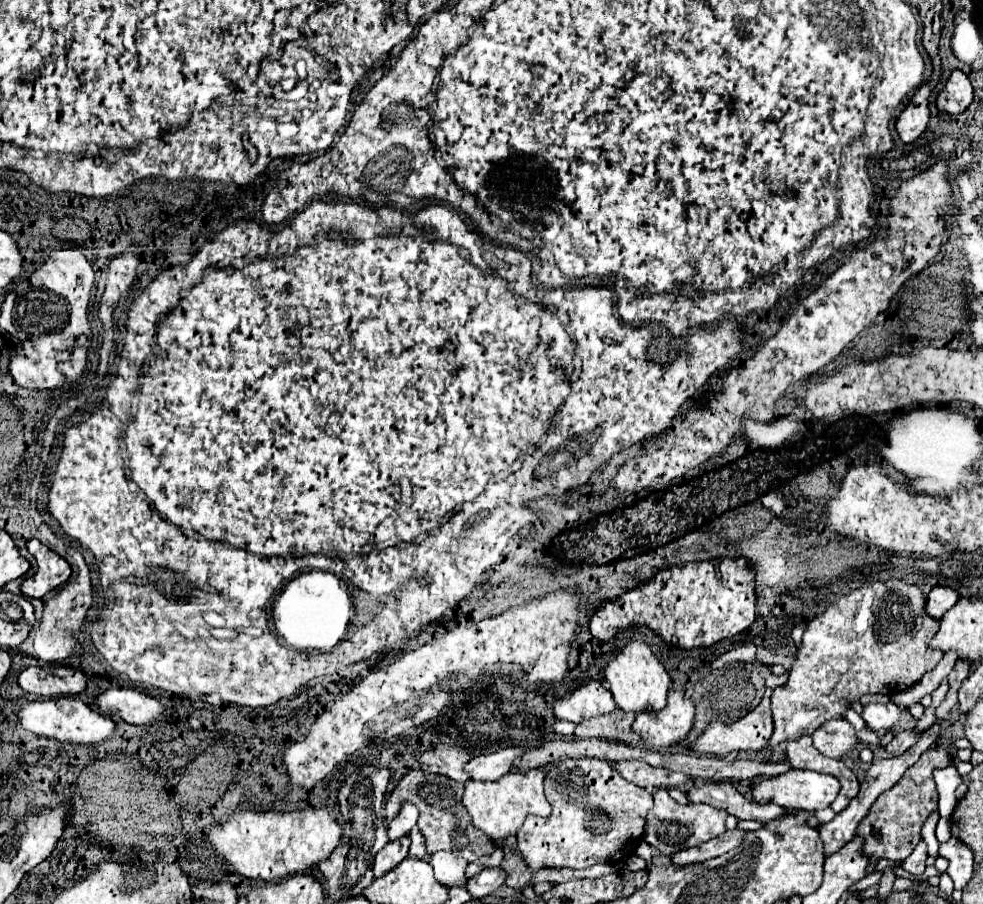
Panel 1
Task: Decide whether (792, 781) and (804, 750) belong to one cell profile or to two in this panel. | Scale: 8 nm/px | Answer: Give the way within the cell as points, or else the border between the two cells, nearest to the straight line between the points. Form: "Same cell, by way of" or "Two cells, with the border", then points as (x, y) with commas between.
Two cells, with the border (793, 768), (815, 771), (836, 777), (840, 782), (841, 789), (831, 806)

